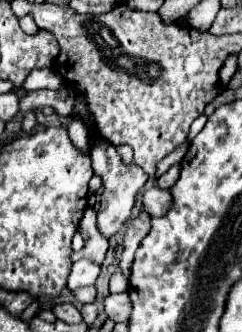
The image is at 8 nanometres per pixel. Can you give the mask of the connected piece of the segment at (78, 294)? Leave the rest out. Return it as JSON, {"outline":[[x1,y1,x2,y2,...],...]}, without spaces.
{"outline":[[88,286,88,288,78,288,74,292,74,298,82,304,88,304,88,302,94,302,96,300,96,288,94,286]]}

